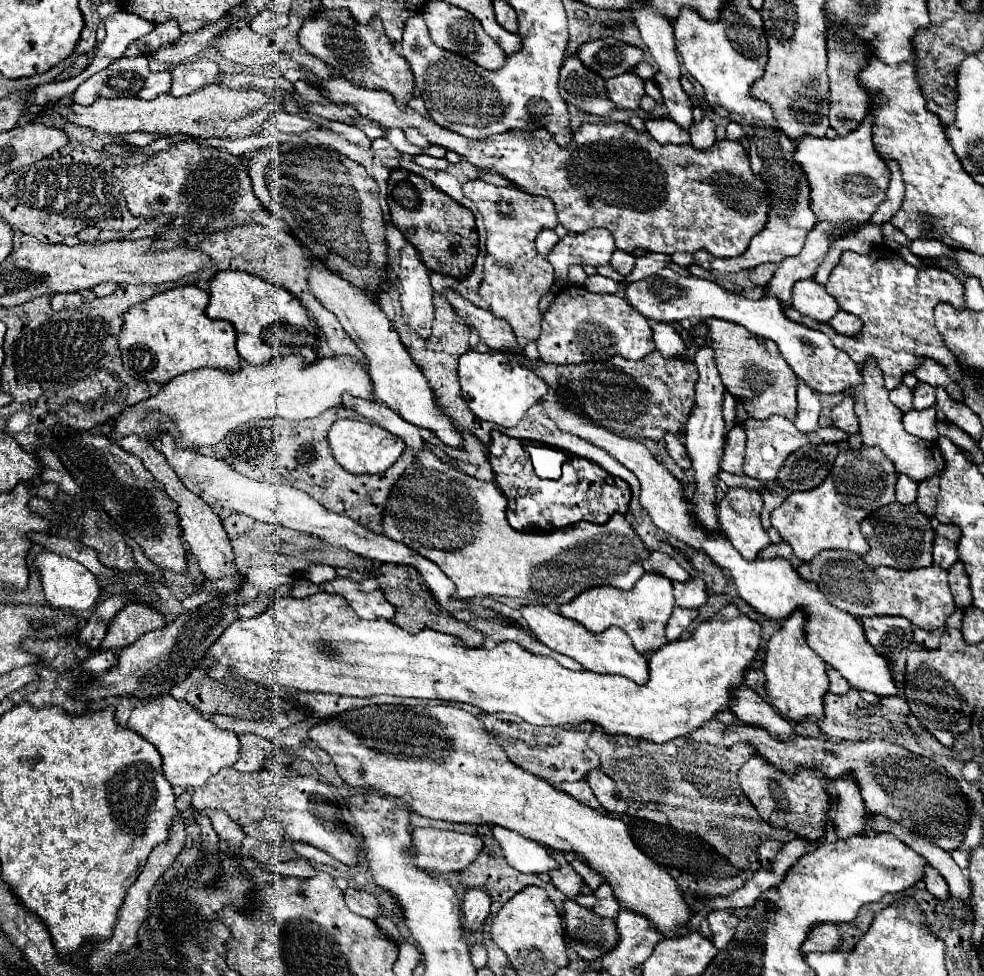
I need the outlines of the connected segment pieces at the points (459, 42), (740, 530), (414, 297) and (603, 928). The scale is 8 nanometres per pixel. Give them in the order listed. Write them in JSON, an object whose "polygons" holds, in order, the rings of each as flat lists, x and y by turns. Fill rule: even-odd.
{"polygons":[[[426,2,422,14,426,18,426,24,428,24,432,40,440,48,456,52,456,54,462,54,462,56,470,58,474,64,484,66,486,70,492,70,492,72,500,70,504,66,506,52,500,50,500,46,486,34,482,24,470,12,466,12,466,10,458,8,458,6,452,6,448,2]],[[730,488,718,504,720,530,746,560,756,560,770,546,768,532,760,524,760,514,762,496,744,488]],[[406,244,398,268,398,290,402,312,408,316,410,328,418,338,428,340,434,320,434,290,430,286,428,268,422,264,414,246]],[[564,900,562,920,566,924,568,946,582,960,596,960,596,956,606,954,616,944,616,922,592,914,592,910,574,900]]]}

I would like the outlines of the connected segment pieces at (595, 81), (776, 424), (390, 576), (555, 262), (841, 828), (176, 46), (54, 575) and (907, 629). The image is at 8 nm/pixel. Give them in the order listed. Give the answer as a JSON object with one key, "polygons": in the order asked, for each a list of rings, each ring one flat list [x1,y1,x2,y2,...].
{"polygons":[[[568,54,560,70,560,94,568,106,594,116,608,116,616,104,608,98,604,78,592,72,578,54]],[[770,416,766,420,748,418,744,422,744,428,746,428,746,436,748,436,746,456,744,456,744,474,764,480,764,482,774,480,780,466,784,464,784,458,788,458,788,454,792,454,800,446,804,446,804,444,838,444,848,438,848,434,844,430,840,430,832,424,820,426,820,430,814,430,814,432,800,432,800,430,796,430,796,426,790,420,786,420,782,416]],[[384,564,376,574,374,574,374,580,380,584,380,590,386,594,388,600,392,600,392,604,396,606,396,616,394,616,394,624,398,624,400,628,408,630,408,632,416,632,416,630,422,630,422,628,436,628,440,632,448,632,448,634,454,634,456,638,460,638,466,646,482,646,484,642,484,634,480,634,478,630,472,630,470,626,466,626,464,622,458,622,456,618,448,616,448,614,442,614,434,602,434,596,432,592,428,590,428,586,416,578,410,578,408,570,406,568,400,568,400,566,394,566,394,564]],[[594,228,582,234,568,232,548,256,548,262,554,266,556,284,568,284,568,268,574,264,594,268,608,264,614,250,614,236,604,228]],[[852,774,840,776,832,790,840,794,840,818,836,818,836,834,838,838,848,838,854,834,862,834,860,818,866,812,864,800,860,794,860,786]],[[228,16,220,18,218,22,214,24,208,24,204,28,200,28,198,32,190,32,190,34,182,34,176,42,156,50,152,54,152,58,156,62,166,62,166,64,178,64,178,62,186,62,190,56,198,54,200,50,206,48,206,44,216,36,220,34,222,30,228,28]],[[40,552,36,558,34,558,34,564,40,572,40,582,42,582,42,590,44,590,44,596,48,600,48,604,52,608,64,608,64,610,88,610,96,604,96,598,100,596,100,582,96,580,96,576,80,566,78,562,74,560,68,560,60,554,54,554,54,552]],[[874,616,860,620,868,642,880,650,880,654,892,658,906,650,912,642,912,624,904,616]]]}

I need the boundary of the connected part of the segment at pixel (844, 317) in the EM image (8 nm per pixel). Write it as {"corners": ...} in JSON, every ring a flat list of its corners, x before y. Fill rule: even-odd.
{"corners":[[840,310,840,312,832,318,830,326,832,326,836,332,844,334,844,336,856,336,856,334,858,334,858,330,862,328,862,322,860,322,860,318,858,318,858,316,848,314,848,312]]}

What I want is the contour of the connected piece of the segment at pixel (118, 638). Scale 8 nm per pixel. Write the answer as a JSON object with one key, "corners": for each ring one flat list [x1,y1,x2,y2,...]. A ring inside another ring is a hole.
{"corners":[[128,602,108,624,102,650,120,650,134,644,140,636,166,626,164,616,142,602]]}

